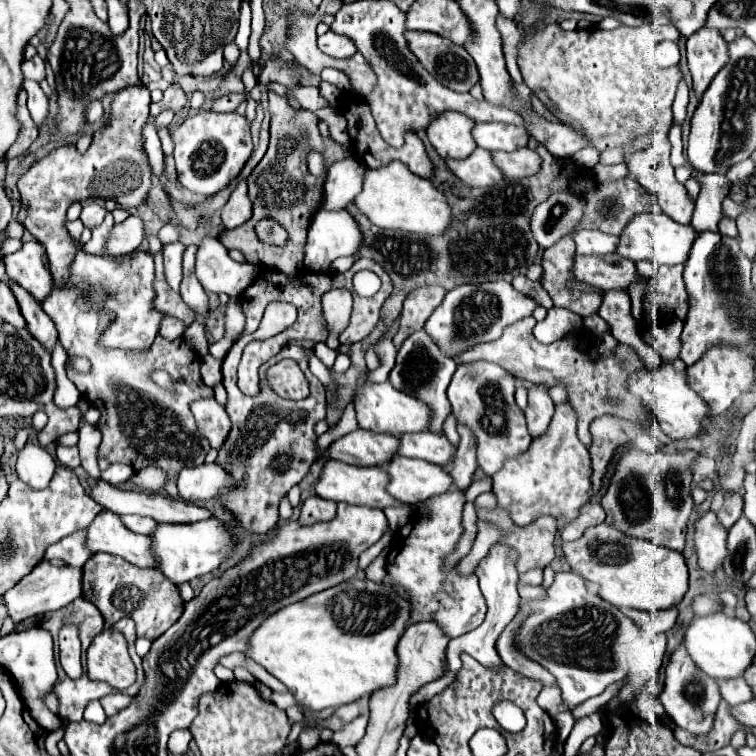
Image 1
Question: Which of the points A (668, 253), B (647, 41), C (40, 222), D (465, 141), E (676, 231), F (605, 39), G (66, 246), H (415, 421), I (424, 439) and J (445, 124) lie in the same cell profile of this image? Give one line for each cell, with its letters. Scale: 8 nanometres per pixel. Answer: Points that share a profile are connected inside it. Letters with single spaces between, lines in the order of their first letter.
A E
B F
C G
D J
H
I

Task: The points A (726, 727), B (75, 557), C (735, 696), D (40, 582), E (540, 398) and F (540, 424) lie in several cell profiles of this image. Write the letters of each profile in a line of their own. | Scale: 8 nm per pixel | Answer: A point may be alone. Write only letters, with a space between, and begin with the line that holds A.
A
B
C
D
E F

